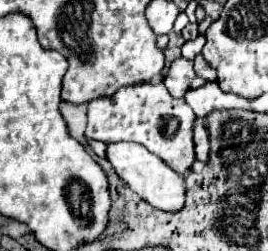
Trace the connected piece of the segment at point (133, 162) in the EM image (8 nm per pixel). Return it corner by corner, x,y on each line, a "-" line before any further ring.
111,143
107,145
107,159
113,165
115,173
151,207
167,213
177,213
185,205
185,183
183,175
175,173
163,159
149,153
139,143

